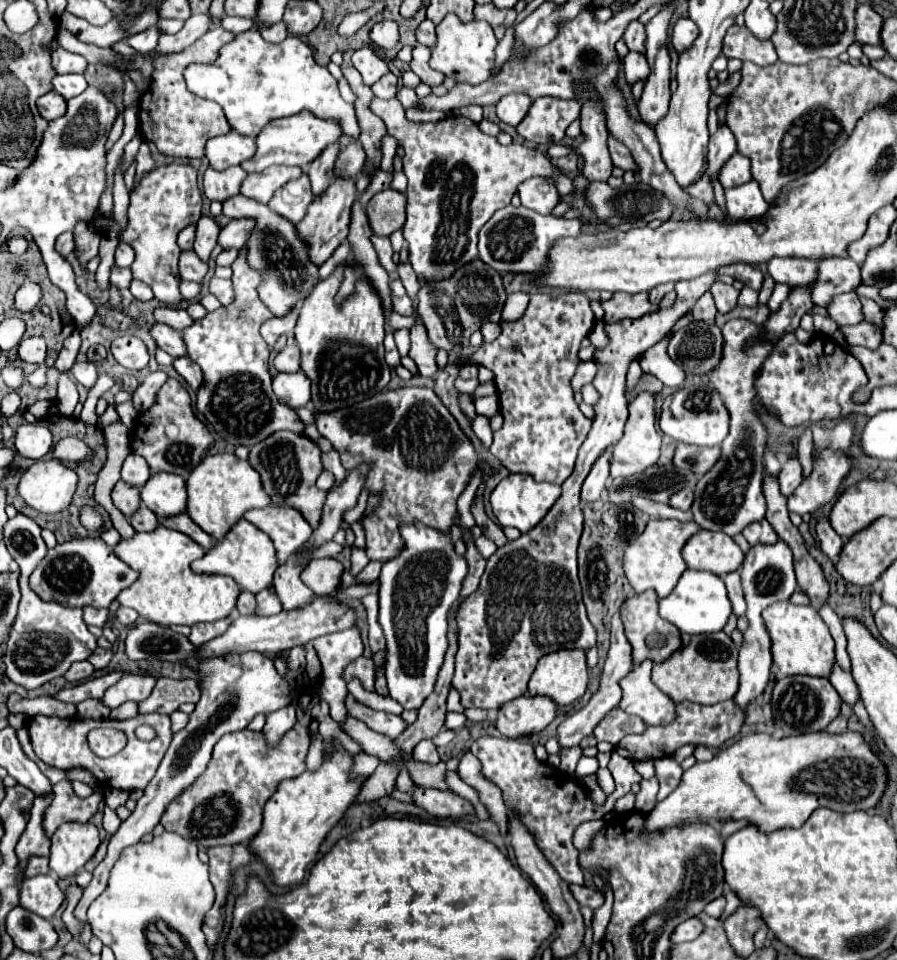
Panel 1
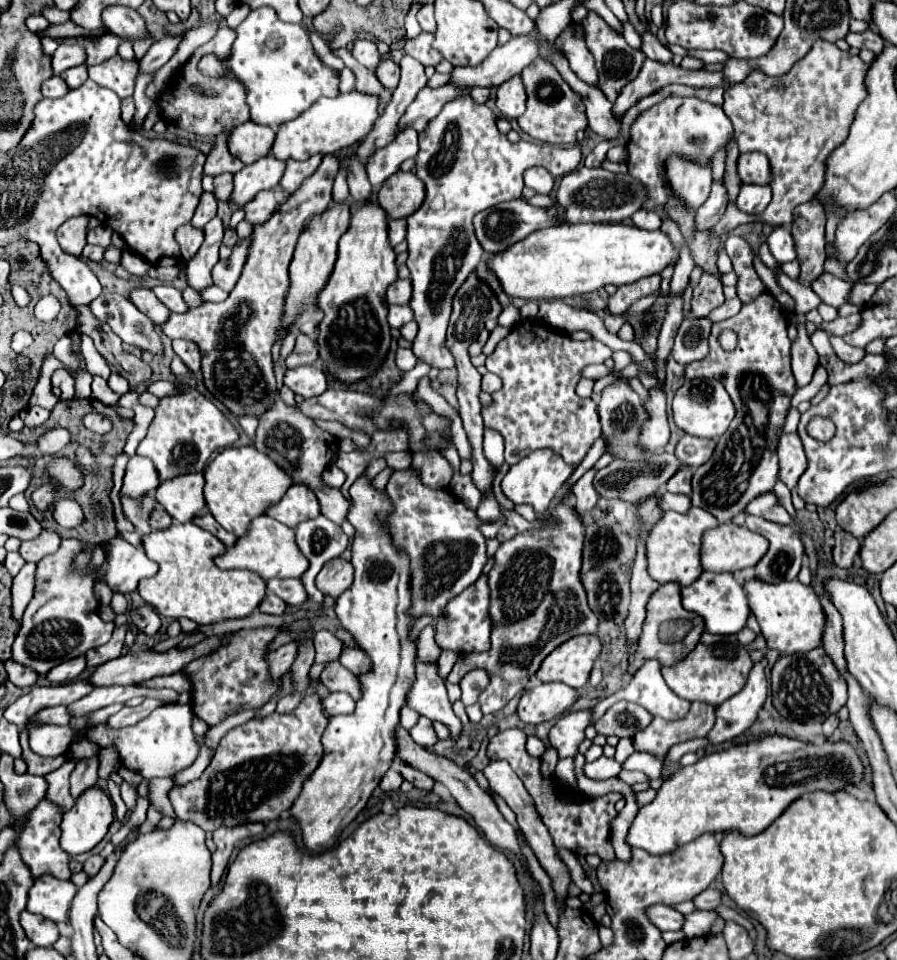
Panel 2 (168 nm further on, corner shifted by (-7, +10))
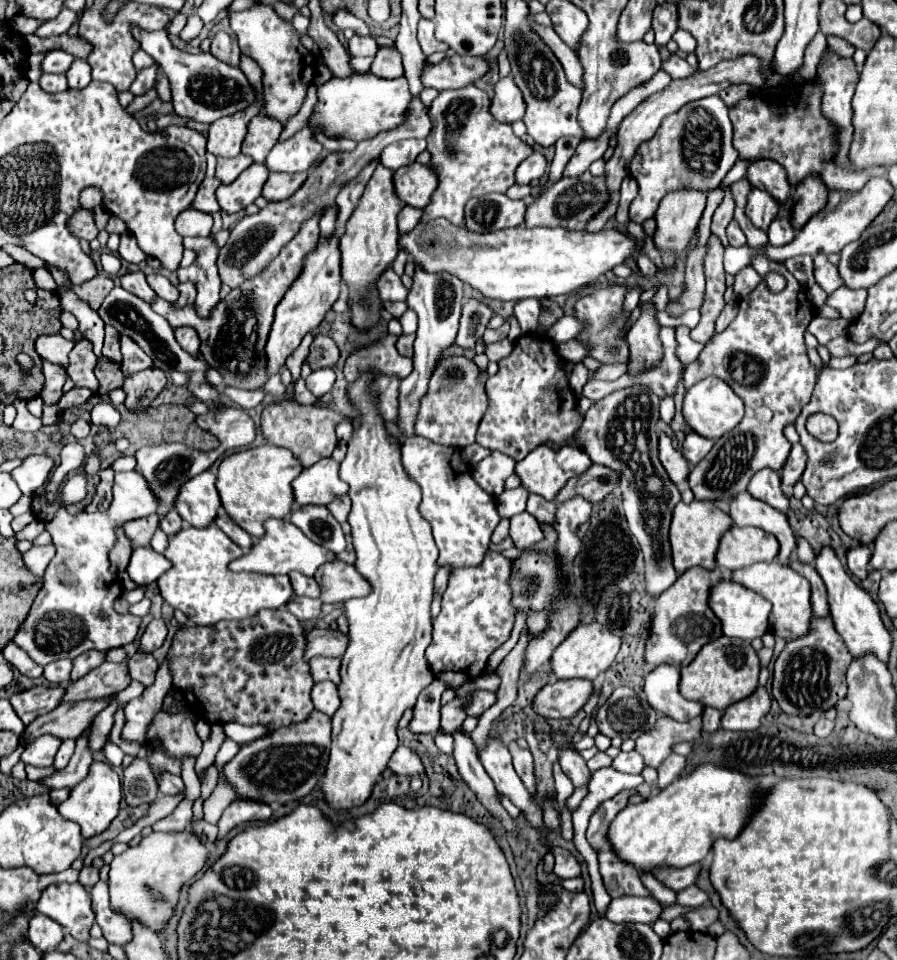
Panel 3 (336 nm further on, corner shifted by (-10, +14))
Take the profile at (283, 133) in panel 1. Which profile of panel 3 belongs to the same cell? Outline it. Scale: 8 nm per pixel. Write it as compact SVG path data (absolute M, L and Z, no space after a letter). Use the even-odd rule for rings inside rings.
M372 74L336 78L332 76L328 82L318 86L318 102L310 116L310 128L320 130L328 138L350 138L354 142L362 142L366 138L376 136L382 130L394 128L404 120L404 112L408 102L412 100L408 92L408 82L402 78L384 80Z

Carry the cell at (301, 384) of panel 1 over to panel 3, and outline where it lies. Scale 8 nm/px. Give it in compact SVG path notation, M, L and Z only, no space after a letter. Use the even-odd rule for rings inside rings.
M320 368L320 370L314 370L308 378L306 378L306 386L308 390L314 394L314 396L324 396L332 384L334 384L334 370L332 368Z

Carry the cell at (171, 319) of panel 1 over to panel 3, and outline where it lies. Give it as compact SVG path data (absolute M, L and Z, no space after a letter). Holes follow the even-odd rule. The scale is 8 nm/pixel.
M150 274L150 276L146 276L146 280L148 280L148 284L152 286L152 290L154 290L160 298L164 298L164 300L168 300L168 302L172 302L172 304L180 298L178 288L176 288L166 276L162 276L162 274Z

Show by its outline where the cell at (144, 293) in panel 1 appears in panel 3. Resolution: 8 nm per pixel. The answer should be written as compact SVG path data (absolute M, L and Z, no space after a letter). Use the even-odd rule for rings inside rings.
M124 232L124 234L120 236L120 248L118 248L118 252L120 252L120 258L122 258L122 260L134 262L134 264L140 264L140 262L144 262L144 260L148 258L148 256L138 248L134 236L128 234L128 232Z

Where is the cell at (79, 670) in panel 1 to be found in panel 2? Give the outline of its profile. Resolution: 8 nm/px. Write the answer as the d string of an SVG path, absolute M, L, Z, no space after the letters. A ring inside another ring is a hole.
M77 656L73 660L67 660L63 664L59 664L57 668L51 668L45 678L49 682L57 682L57 684L63 684L63 682L69 682L69 680L75 680L77 676L81 676L85 672L85 656Z

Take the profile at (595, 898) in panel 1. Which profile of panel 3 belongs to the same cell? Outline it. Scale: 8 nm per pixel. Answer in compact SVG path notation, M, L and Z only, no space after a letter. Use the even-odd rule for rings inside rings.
M552 848L552 854L556 858L554 864L554 872L564 880L564 878L580 878L582 870L580 870L580 862L574 858L574 854L566 848Z

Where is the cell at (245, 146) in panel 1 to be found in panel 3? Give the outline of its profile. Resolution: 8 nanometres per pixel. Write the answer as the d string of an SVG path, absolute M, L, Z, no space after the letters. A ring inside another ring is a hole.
M254 116L248 124L248 134L242 142L242 154L250 156L254 162L264 162L272 146L278 142L278 136L282 132L282 124L278 120L272 120L270 116Z

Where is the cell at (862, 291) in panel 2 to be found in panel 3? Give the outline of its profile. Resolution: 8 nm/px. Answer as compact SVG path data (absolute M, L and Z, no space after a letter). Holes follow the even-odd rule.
M842 286L832 296L828 296L826 304L836 308L842 318L852 322L862 312L864 302L866 302L866 294L868 294L866 290L852 290L852 292L848 292L848 288Z

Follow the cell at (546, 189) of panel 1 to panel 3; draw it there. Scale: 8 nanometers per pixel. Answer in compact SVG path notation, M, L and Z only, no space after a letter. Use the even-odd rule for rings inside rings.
M534 152L528 156L516 170L516 182L528 184L530 180L538 180L546 174L546 158L540 152Z

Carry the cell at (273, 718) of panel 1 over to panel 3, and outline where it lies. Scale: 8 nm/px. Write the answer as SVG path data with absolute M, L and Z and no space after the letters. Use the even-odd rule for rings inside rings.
M326 506L298 508L296 512L292 512L290 522L296 524L304 532L304 536L308 536L312 542L328 548L330 552L338 554L338 552L346 550L344 532Z

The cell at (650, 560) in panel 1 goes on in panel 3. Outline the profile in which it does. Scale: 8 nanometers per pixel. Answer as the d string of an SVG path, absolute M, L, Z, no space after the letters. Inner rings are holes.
M694 500L690 504L678 502L672 514L672 524L670 524L670 546L672 546L672 566L676 568L678 574L692 566L702 566L706 570L714 570L716 562L716 550L722 534L732 526L732 518L724 514L718 506L712 502L700 502Z

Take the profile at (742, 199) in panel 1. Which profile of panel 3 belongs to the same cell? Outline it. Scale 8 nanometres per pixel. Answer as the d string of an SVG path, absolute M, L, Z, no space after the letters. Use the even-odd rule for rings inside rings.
M752 186L748 200L746 200L746 216L752 220L752 224L760 230L768 230L768 226L776 218L776 214L778 214L776 200L772 196L768 196L768 192Z

